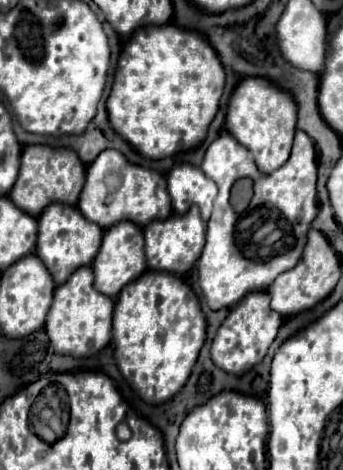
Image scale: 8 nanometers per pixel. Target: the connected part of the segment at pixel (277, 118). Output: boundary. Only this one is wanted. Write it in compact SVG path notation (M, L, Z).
M247 78L247 82L241 82L231 94L225 128L241 146L245 146L255 156L259 172L271 174L279 170L291 156L293 136L297 130L295 122L297 122L295 102L287 92L279 90L277 86L271 86L271 82L259 82L259 78Z

